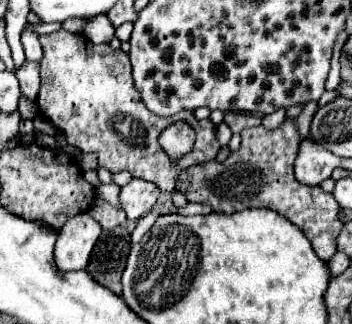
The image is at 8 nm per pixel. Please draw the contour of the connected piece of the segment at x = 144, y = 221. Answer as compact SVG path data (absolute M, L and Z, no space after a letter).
M152 211L139 219L137 226L131 233L131 245L132 246L141 240L142 236L151 229L156 219L162 214L163 213Z

